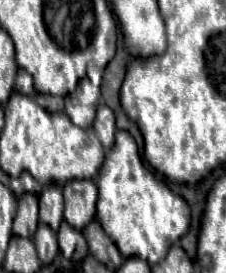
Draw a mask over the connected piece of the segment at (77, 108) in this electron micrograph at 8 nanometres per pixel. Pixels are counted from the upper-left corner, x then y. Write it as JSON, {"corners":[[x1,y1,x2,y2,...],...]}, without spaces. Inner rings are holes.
{"corners":[[81,78,79,86,73,94,65,96,65,112,81,128,89,128,95,120,97,102,99,102,99,88,89,82,89,78]]}

